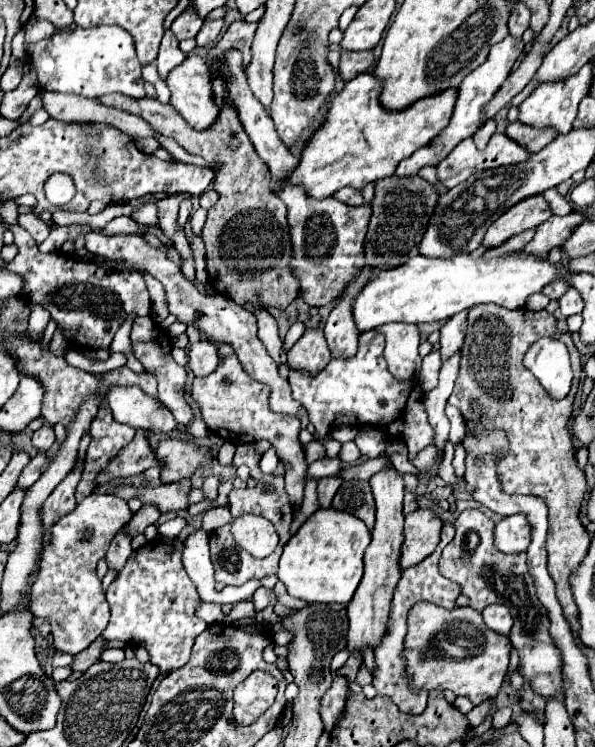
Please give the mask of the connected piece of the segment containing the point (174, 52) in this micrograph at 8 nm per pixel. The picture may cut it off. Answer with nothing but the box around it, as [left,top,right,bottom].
[156,30,186,78]

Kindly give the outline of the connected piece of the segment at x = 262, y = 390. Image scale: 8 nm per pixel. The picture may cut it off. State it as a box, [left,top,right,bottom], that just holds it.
[192,344,308,508]

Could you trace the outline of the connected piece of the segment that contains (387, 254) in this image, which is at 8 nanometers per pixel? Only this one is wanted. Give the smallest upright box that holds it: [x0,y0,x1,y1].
[364,176,438,270]

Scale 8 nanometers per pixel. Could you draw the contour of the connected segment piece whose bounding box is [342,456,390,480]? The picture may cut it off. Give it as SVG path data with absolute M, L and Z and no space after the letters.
M378 456L378 458L366 460L362 464L354 464L348 470L342 470L342 478L344 480L370 480L376 472L380 472L388 466L390 466L390 462L384 456Z

